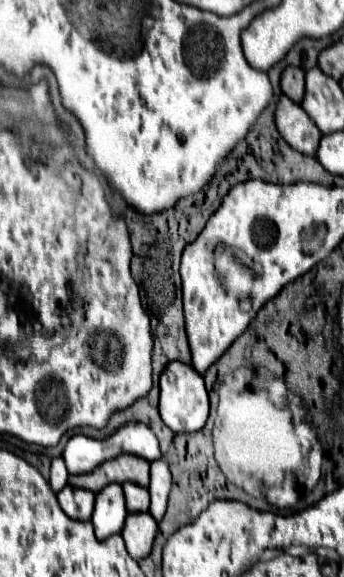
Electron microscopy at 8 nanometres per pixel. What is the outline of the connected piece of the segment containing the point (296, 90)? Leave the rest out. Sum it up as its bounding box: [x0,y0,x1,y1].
[282,66,304,102]

